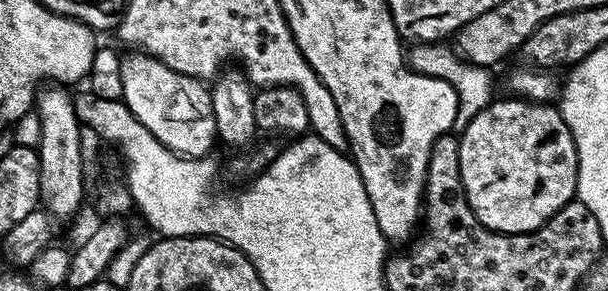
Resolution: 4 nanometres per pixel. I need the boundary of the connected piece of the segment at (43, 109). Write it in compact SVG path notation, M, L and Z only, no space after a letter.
M42 89L35 98L35 113L41 125L41 135L35 147L39 160L40 205L46 214L57 218L69 218L81 204L85 194L85 166L87 160L81 154L82 125L73 108L73 98L68 89Z

